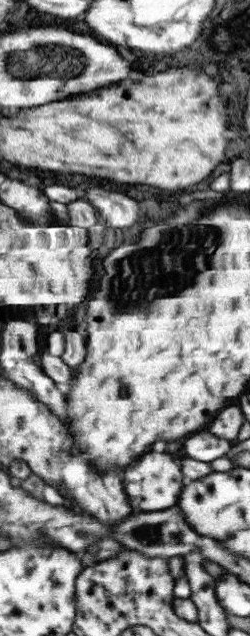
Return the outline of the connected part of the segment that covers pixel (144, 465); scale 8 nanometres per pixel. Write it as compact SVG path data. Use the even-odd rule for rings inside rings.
M146 453L142 457L142 461L138 459L138 463L132 465L132 469L126 469L124 477L126 477L124 479L126 491L130 493L132 505L142 511L162 511L162 509L174 507L180 499L182 489L184 489L182 467L168 453Z

